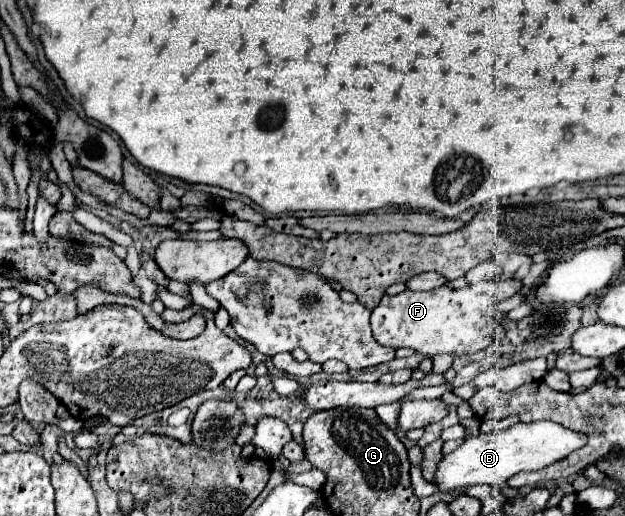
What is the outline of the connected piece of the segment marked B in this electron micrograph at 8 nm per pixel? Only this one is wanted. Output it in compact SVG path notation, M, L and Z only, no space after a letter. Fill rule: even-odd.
M535 421L535 423L515 423L503 431L481 433L479 437L465 439L455 451L443 455L437 465L433 485L441 493L449 493L455 489L469 489L473 485L491 485L493 489L503 489L507 479L519 471L537 471L549 463L555 463L575 449L581 449L587 443L587 437L581 433L573 433L563 425L553 421Z

